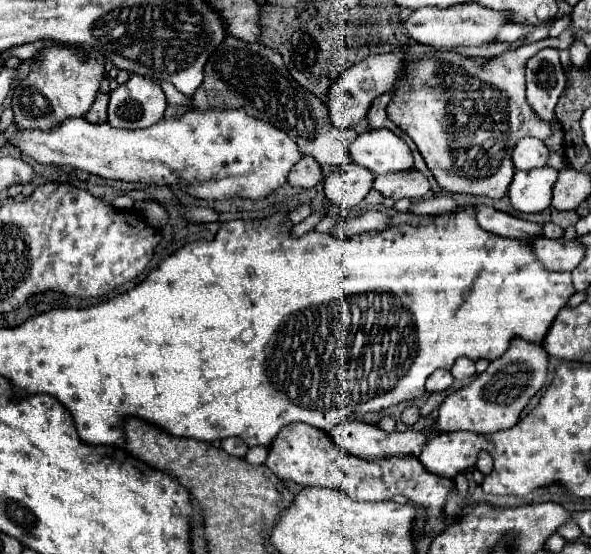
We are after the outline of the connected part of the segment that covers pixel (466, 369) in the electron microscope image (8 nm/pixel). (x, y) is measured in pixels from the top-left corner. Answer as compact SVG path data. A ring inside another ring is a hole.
M458 358L458 362L454 364L454 368L450 372L452 372L452 376L456 380L468 380L468 378L472 378L476 374L476 368L474 368L474 362L472 360Z

